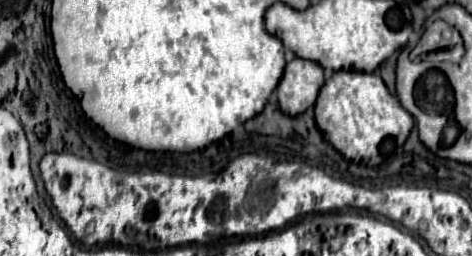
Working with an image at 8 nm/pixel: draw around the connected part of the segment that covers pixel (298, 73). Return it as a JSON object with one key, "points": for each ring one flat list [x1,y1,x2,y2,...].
{"points":[[295,58,291,60,277,86,277,100,283,114,299,116,315,104,323,86,323,68,317,62]]}

